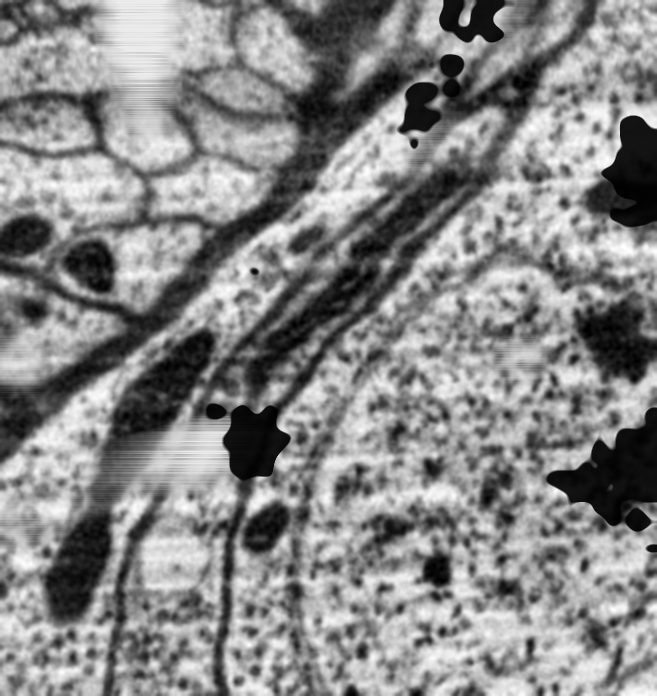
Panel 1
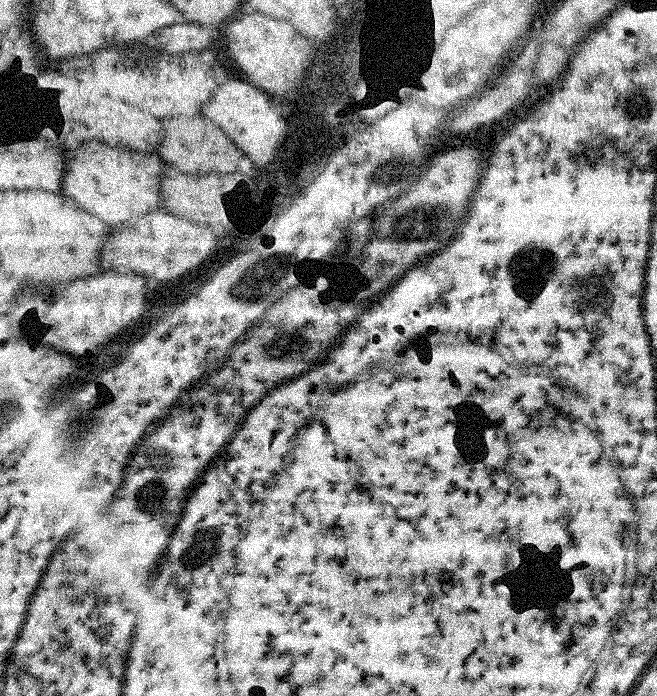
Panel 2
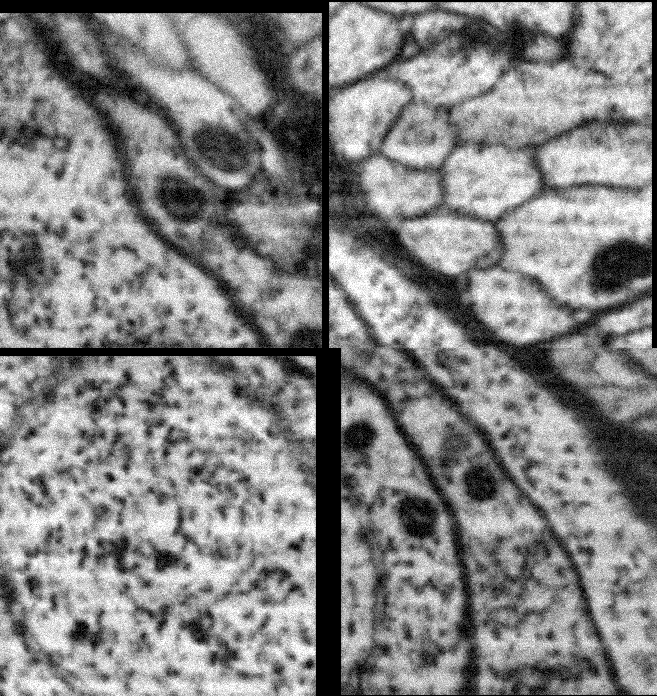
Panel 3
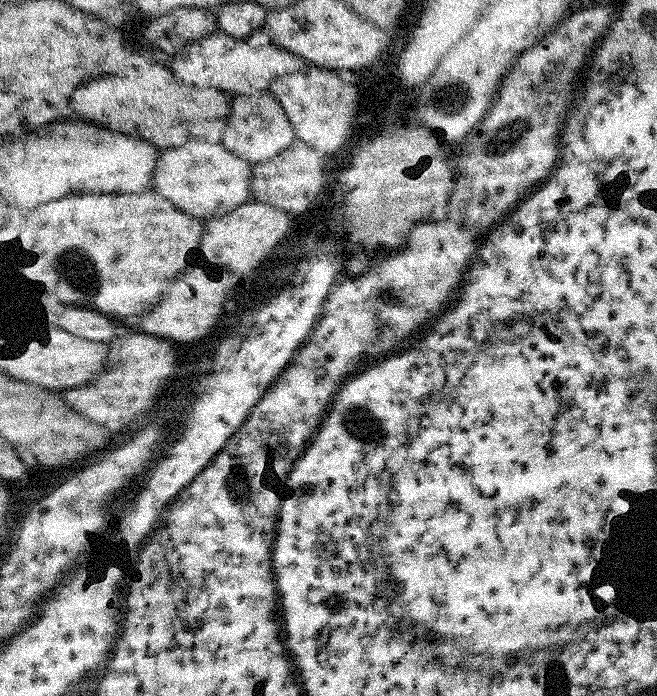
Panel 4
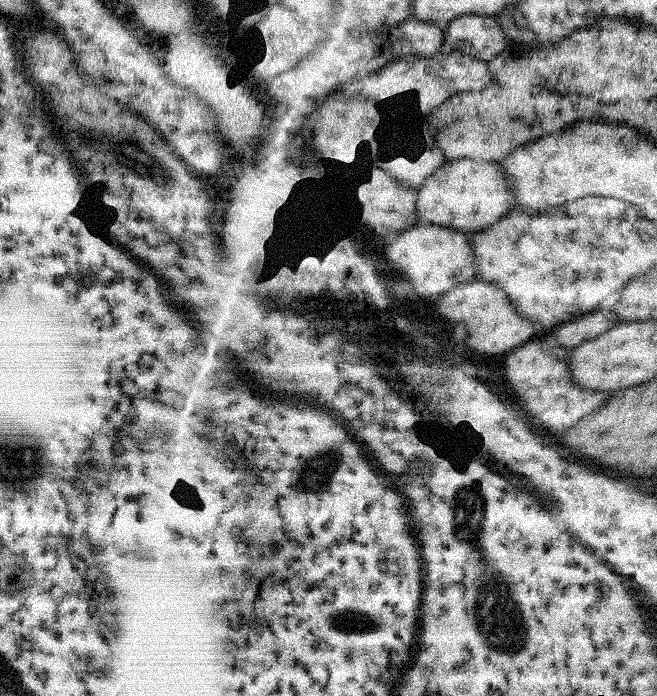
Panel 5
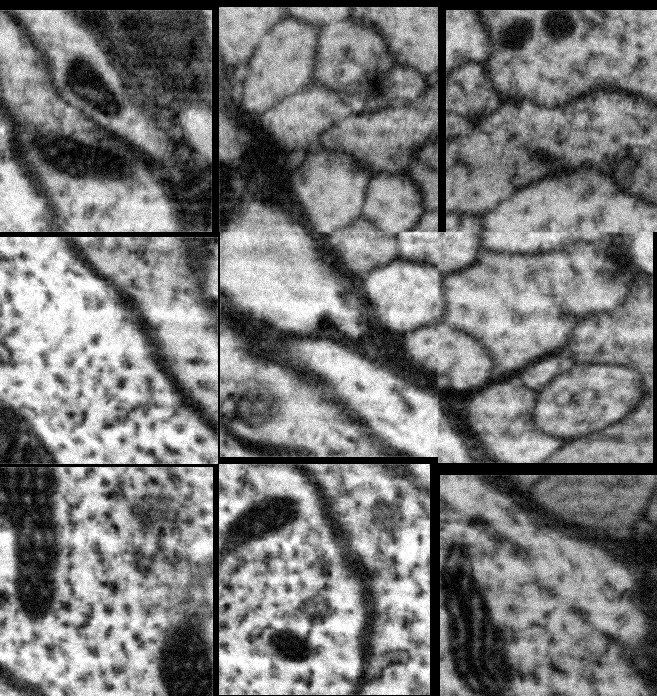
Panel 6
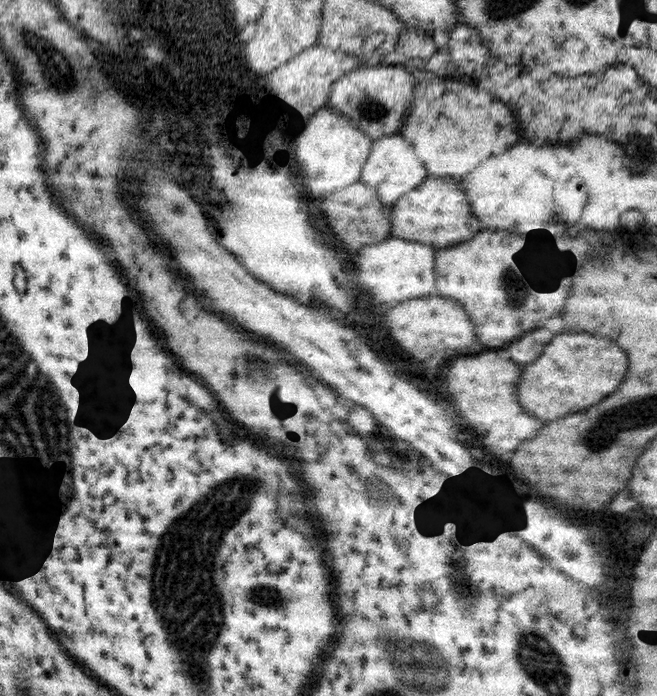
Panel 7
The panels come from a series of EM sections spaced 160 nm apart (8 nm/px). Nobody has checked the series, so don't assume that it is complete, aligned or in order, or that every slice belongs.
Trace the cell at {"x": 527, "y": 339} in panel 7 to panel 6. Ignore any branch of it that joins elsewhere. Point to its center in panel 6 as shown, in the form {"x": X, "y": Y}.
{"x": 534, "y": 377}

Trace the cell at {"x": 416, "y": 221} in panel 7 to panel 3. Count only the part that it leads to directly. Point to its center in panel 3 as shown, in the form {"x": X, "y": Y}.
{"x": 479, "y": 180}

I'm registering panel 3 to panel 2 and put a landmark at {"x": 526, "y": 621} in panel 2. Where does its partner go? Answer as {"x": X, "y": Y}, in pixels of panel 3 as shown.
{"x": 72, "y": 592}

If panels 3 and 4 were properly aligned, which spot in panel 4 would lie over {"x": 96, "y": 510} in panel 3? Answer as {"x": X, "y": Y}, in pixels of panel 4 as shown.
{"x": 595, "y": 457}

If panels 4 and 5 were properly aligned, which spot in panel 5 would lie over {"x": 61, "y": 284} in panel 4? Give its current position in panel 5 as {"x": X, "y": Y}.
{"x": 629, "y": 278}

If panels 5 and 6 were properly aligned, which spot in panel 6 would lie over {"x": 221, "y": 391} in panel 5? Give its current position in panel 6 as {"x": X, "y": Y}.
{"x": 210, "y": 423}

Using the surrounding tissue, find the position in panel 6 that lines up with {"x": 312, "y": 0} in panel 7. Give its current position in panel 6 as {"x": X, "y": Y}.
{"x": 294, "y": 50}

